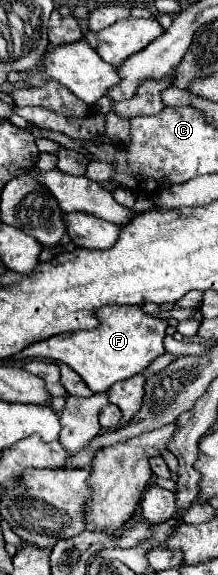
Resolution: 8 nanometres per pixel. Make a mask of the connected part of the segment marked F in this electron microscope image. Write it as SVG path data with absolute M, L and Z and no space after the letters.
M106 305L98 311L100 327L92 331L74 331L74 333L62 333L54 335L46 341L38 341L30 347L26 347L18 359L50 359L56 363L70 365L84 383L92 389L92 393L104 393L108 391L116 381L130 379L138 373L142 373L156 357L164 353L164 335L166 335L166 321L156 319L152 315L146 315L140 307L118 307L118 305Z

